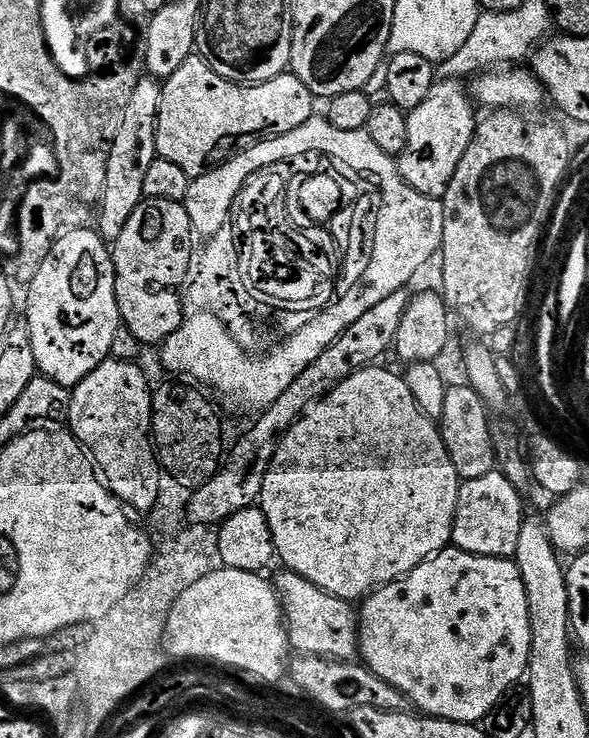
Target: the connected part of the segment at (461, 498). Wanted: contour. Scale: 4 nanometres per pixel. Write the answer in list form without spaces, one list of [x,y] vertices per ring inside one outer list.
[[[496,470],[487,472],[482,478],[463,481],[459,486],[461,487],[460,493],[457,491],[454,496],[451,543],[459,551],[469,552],[471,556],[507,557],[507,552],[509,555],[510,550],[515,549],[516,543],[519,542],[520,527],[526,517],[524,504],[520,501],[521,489],[515,488],[503,474]]]

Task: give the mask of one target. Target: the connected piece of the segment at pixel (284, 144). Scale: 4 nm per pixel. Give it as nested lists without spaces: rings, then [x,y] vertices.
[[[308,123],[296,127],[286,134],[265,137],[259,139],[254,148],[248,148],[220,166],[206,170],[202,175],[195,177],[189,184],[185,196],[182,196],[184,209],[190,217],[191,232],[198,236],[212,234],[212,228],[220,224],[230,224],[231,208],[246,180],[255,172],[264,168],[282,166],[284,162],[290,162],[312,154],[312,130],[308,130]]]

